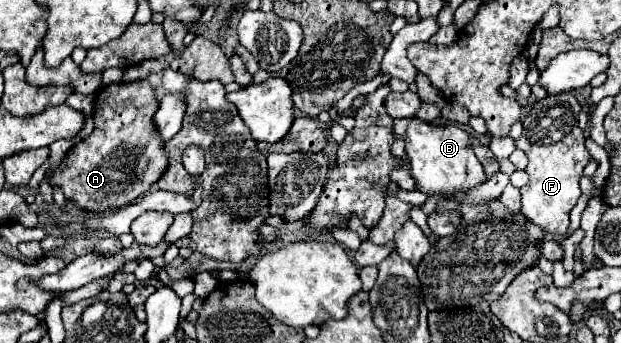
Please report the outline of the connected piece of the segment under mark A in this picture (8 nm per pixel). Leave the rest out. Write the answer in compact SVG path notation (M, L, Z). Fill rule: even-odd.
M147 80L129 84L111 84L95 92L95 130L89 138L75 144L63 164L51 172L51 184L61 186L63 194L73 194L81 208L105 212L133 204L139 196L165 174L165 142L153 128L153 116L159 108L155 90Z

